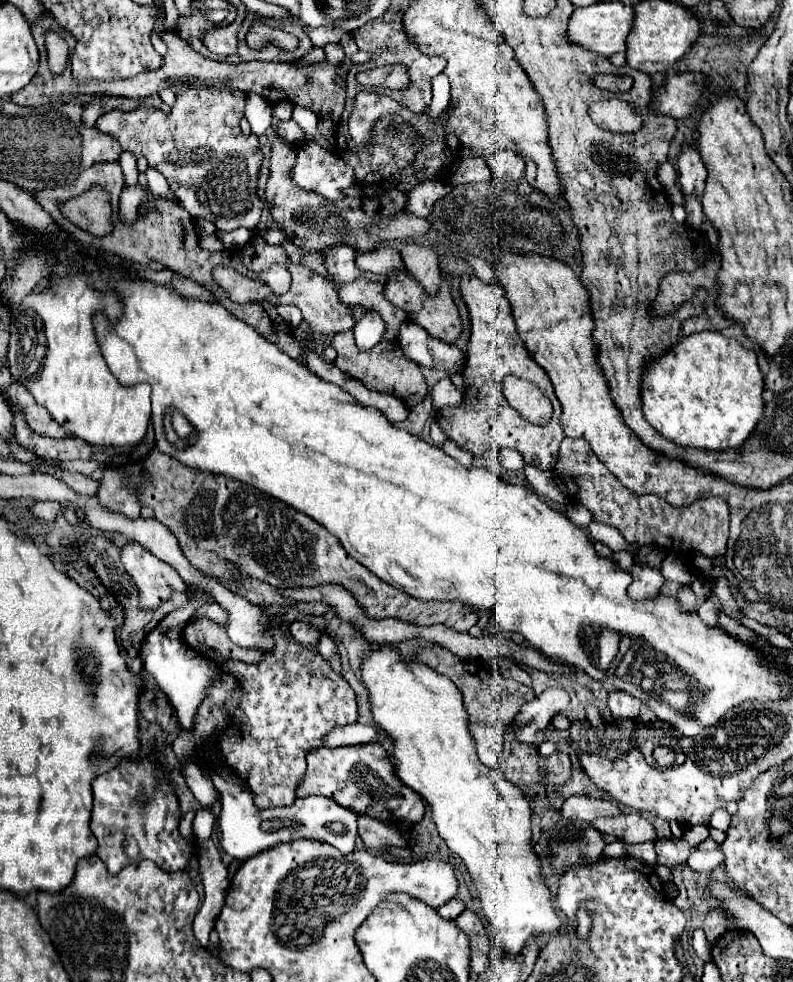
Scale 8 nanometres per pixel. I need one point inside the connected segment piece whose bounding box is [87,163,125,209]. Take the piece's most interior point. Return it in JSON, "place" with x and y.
{"place":[108,175]}

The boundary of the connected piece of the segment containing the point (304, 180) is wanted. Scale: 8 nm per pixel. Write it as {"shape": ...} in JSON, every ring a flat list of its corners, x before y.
{"shape":[[305,143,297,151,293,183,329,201,337,201,343,199,343,189,355,183,355,175,339,153,331,155,313,143]]}

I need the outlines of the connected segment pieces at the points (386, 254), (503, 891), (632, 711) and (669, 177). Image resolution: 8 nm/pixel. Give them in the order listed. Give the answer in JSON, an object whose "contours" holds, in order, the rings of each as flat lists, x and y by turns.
{"contours":[[[381,245,371,253,357,253,357,267,361,271,381,273,381,275,389,277,389,273,393,273,395,269,405,269,405,263,403,263,399,251]],[[385,645,365,657,361,671,369,689,375,723,393,739,395,773,399,773,399,779,425,799,433,811,433,821,441,839,457,857,463,859,477,889,482,914,489,921,489,933,497,957,517,957,533,935,559,935,565,929,565,917,559,915,551,899,551,891,543,875,543,863,531,845,529,801,525,793,507,781,501,771,493,771,477,759,459,689,443,675,435,675,429,667,405,661,391,651,391,645]],[[615,689,609,693,607,697,609,703,609,711,615,719,635,719,635,715,639,715,639,707,641,707,641,699]],[[667,161,667,163,663,163,663,165,659,165,657,179,661,181,661,185,663,185,663,187,673,187,673,185,675,185,675,181,677,181,677,171,675,171,675,167,673,167,669,161]]]}

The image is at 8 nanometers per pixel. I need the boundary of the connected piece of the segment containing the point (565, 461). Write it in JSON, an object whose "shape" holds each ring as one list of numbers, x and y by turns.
{"shape":[[581,438,563,439,555,473,577,485,573,497,579,505,593,513,595,521,617,527,629,543,651,545,675,553,687,553,693,549,707,557,719,557,727,549,729,505,723,497,703,497,691,505,675,509,659,495,637,495,627,491,627,487,623,487,617,477,594,455,589,443]]}

